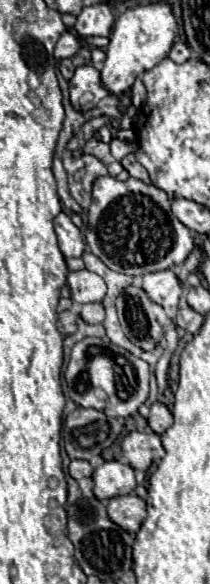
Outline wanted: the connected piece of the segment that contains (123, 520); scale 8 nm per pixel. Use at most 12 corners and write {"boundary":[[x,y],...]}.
{"boundary":[[136,494],[110,498],[110,520],[136,534],[146,502]]}

